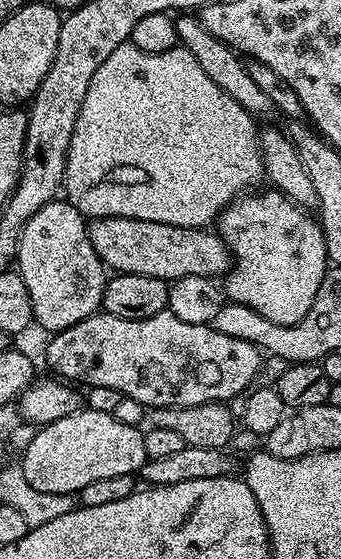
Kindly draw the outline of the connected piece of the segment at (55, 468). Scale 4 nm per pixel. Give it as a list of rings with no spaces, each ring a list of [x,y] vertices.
[[[82,407],[80,411],[73,414],[67,415],[64,420],[52,421],[48,426],[38,427],[35,438],[32,439],[31,444],[23,451],[23,458],[20,461],[22,466],[23,474],[26,475],[27,482],[35,489],[41,490],[44,493],[52,494],[63,494],[63,495],[74,495],[80,494],[83,490],[83,486],[88,486],[90,482],[95,482],[99,478],[119,478],[120,476],[133,476],[134,474],[140,473],[141,467],[145,465],[147,459],[145,455],[145,447],[143,446],[143,438],[145,432],[135,425],[125,425],[119,420],[112,412],[100,412],[99,410],[91,410],[89,407]]]

